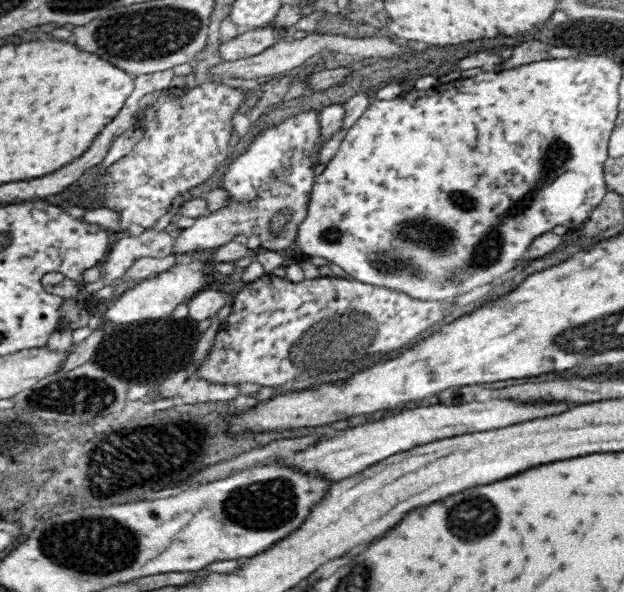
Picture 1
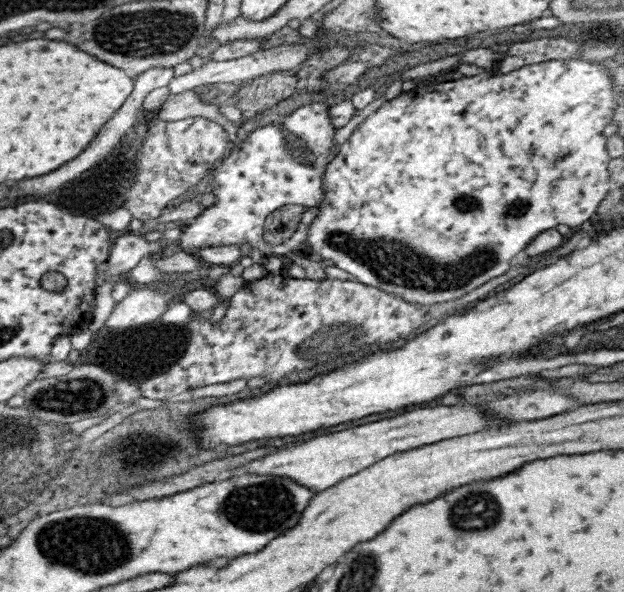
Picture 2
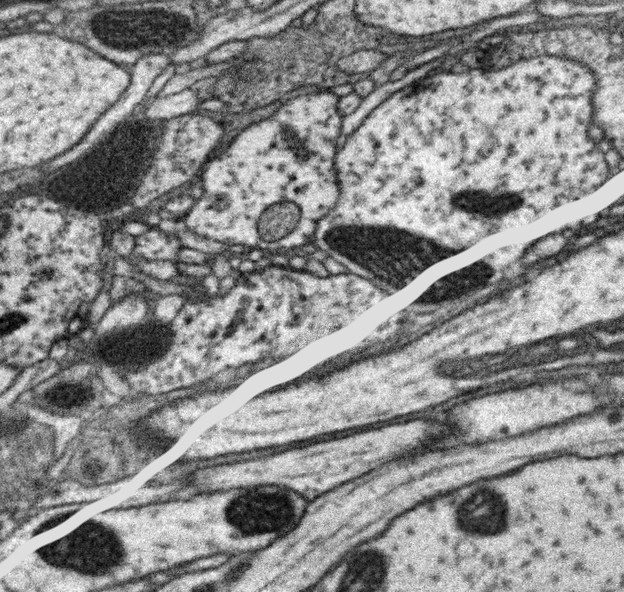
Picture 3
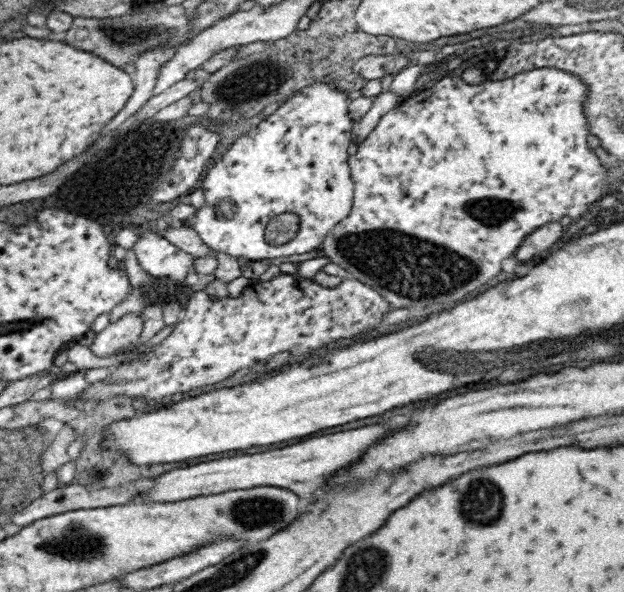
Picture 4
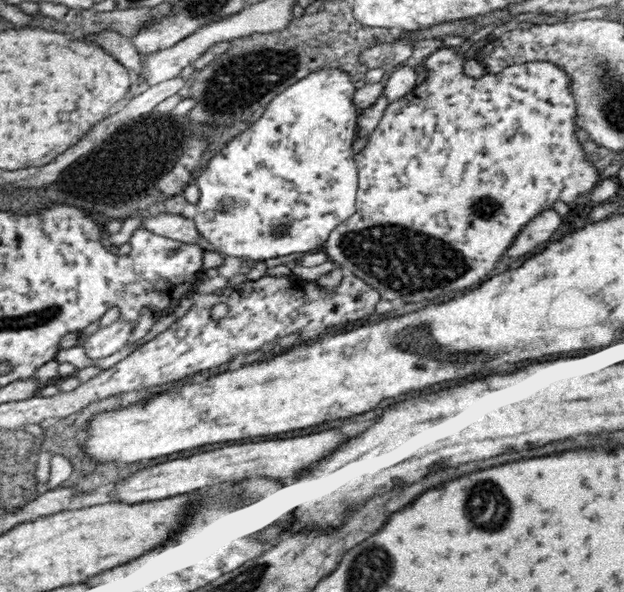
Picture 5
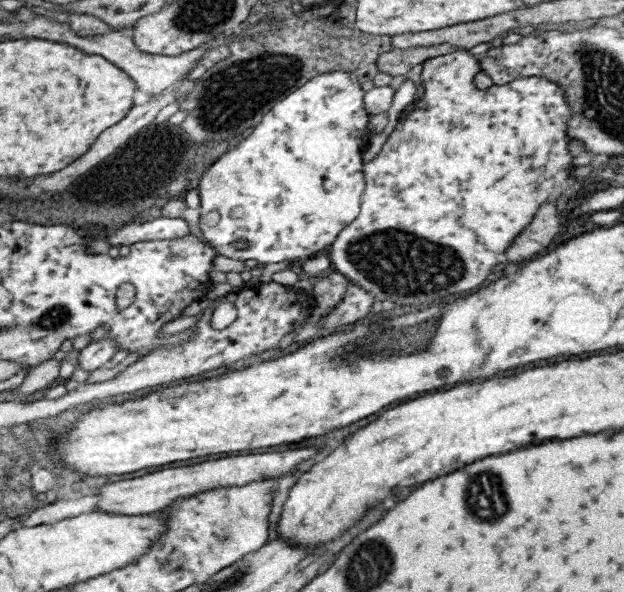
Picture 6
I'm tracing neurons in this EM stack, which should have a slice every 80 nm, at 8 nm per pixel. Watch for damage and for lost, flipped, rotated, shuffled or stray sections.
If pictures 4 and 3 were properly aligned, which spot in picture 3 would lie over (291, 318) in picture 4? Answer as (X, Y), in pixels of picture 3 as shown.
(286, 310)

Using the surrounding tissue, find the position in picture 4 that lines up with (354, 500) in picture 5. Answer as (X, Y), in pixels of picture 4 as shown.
(352, 495)

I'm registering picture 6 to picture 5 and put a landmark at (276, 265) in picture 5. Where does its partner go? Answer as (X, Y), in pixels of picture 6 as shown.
(277, 268)

